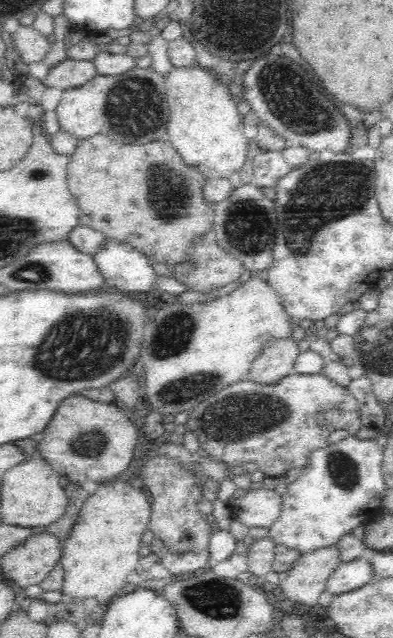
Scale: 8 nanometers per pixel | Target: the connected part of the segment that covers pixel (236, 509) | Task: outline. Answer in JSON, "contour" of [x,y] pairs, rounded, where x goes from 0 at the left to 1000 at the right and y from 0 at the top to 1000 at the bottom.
{"contour":[[[700,765],[631,768],[601,776],[595,793],[585,793],[590,812],[631,826],[684,829],[723,801],[720,776]]]}

